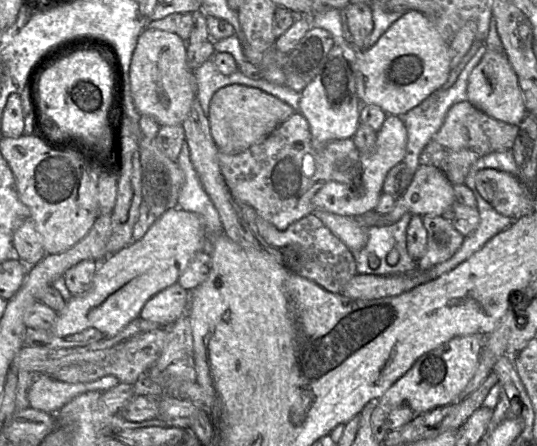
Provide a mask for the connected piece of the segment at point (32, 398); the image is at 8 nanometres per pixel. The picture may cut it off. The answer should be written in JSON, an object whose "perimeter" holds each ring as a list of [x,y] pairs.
{"perimeter":[[[44,373],[34,374],[27,390],[28,406],[46,413],[57,413],[76,396],[90,391],[106,391],[117,382],[115,377],[105,376],[89,382],[69,383]]]}

